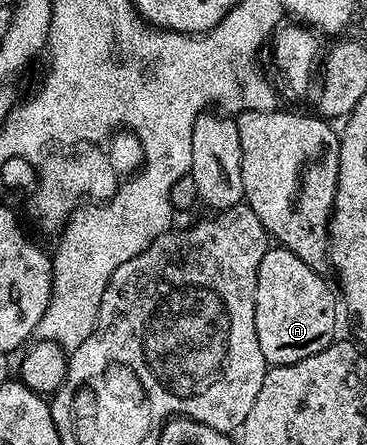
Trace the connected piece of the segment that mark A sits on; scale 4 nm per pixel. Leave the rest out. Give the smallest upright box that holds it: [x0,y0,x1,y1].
[255,247,337,366]

